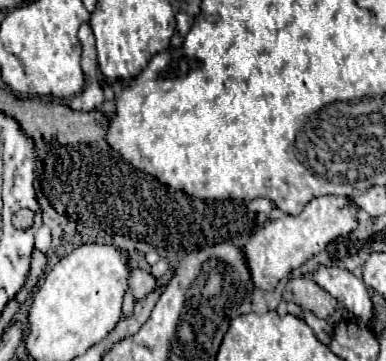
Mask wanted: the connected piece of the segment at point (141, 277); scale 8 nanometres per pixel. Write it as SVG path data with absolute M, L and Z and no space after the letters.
M134 269L130 273L130 293L134 295L134 299L144 299L148 293L152 293L156 287L156 279L142 269Z

